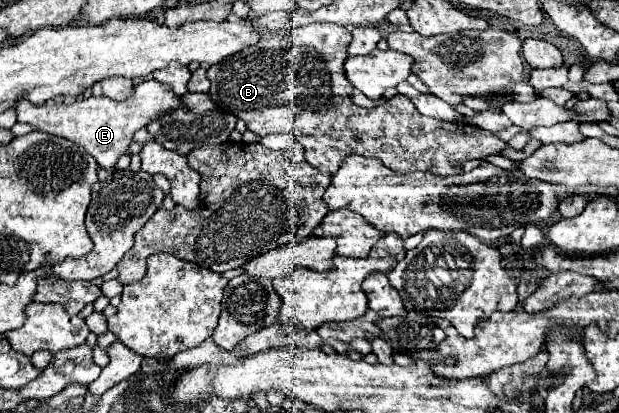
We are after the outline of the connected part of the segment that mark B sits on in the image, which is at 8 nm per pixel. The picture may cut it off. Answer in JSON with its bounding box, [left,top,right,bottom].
[207,24,507,176]

